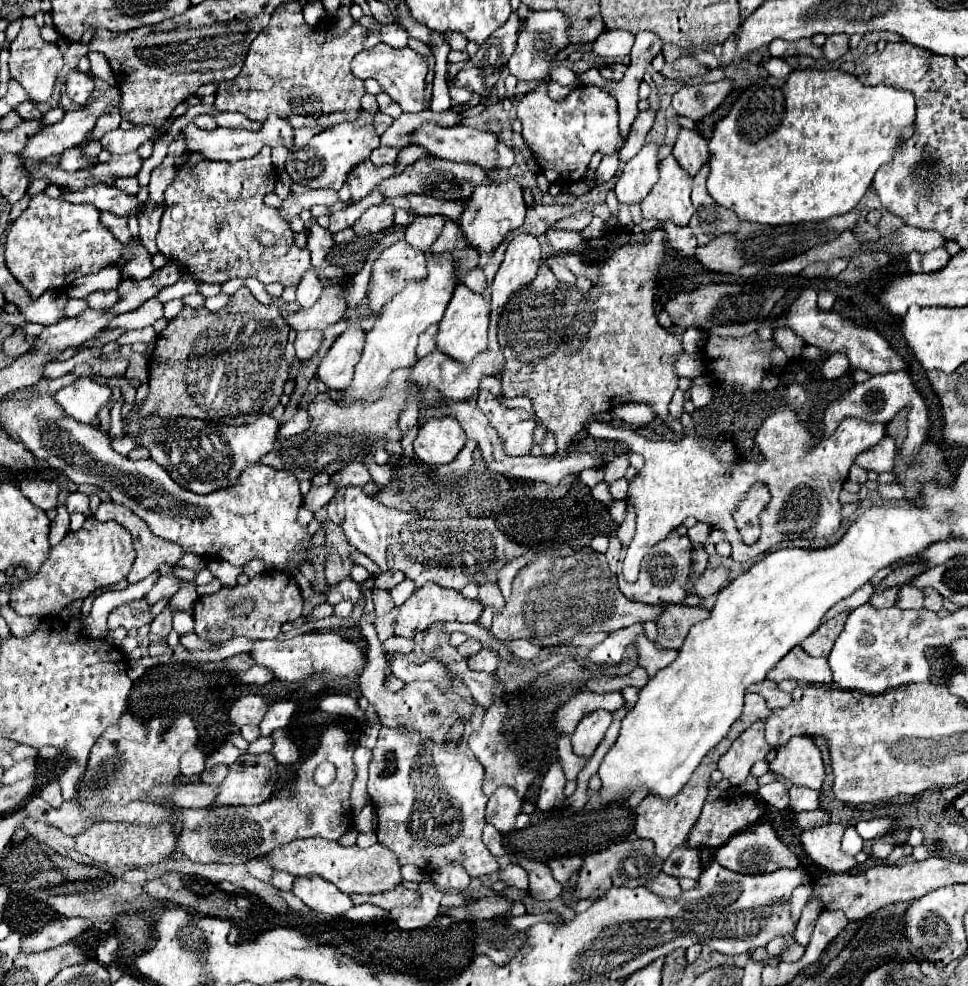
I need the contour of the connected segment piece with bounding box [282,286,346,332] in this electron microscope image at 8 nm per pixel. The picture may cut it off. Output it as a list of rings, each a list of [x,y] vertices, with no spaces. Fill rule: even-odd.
[[[330,286],[322,290],[320,300],[312,308],[302,308],[298,312],[282,312],[284,322],[294,330],[308,330],[308,328],[326,328],[342,320],[346,312],[346,300],[342,296],[340,286]]]

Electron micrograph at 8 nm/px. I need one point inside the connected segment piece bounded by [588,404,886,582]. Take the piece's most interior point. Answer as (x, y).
(680, 479)

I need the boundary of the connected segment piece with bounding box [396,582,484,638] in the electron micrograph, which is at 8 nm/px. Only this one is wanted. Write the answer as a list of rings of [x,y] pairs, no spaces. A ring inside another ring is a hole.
[[[434,582],[424,584],[422,588],[418,588],[402,606],[400,606],[400,616],[398,616],[398,624],[396,624],[396,636],[404,636],[404,638],[414,638],[418,632],[424,632],[432,622],[438,620],[458,620],[458,622],[476,622],[482,614],[484,606],[480,602],[472,602],[466,600],[460,592],[450,590],[450,588],[442,588]]]

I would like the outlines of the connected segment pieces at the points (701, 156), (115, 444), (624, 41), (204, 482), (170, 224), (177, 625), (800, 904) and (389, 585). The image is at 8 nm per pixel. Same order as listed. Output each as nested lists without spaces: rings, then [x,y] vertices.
[[[684,128],[678,134],[678,142],[676,142],[672,154],[690,176],[696,176],[696,172],[710,160],[708,142],[698,132],[684,130]]]
[[[124,436],[122,440],[112,440],[112,448],[122,454],[122,456],[128,456],[128,452],[136,446],[136,438],[134,436]]]
[[[606,30],[598,36],[598,40],[592,46],[592,52],[598,56],[626,56],[630,54],[634,44],[634,34],[626,30]]]
[[[266,414],[258,422],[248,426],[224,426],[208,420],[168,420],[166,424],[162,424],[160,420],[154,420],[154,418],[146,420],[144,424],[146,424],[146,432],[142,432],[140,440],[142,440],[142,446],[150,450],[150,458],[158,462],[162,468],[166,468],[172,480],[176,480],[182,488],[196,494],[210,494],[216,490],[230,488],[246,466],[260,462],[260,458],[274,448],[278,438],[278,428],[280,428],[280,422]]]
[[[264,147],[261,152],[250,158],[230,164],[210,162],[200,156],[188,156],[186,166],[178,168],[174,184],[166,190],[166,208],[160,222],[160,232],[156,238],[158,250],[170,258],[184,262],[188,272],[208,284],[224,284],[232,278],[256,278],[262,284],[280,282],[282,286],[298,286],[304,272],[312,268],[308,248],[298,248],[294,242],[294,232],[288,222],[280,218],[276,208],[264,204],[264,196],[274,192],[278,180],[271,160],[271,148]]]
[[[186,610],[186,612],[174,612],[174,630],[184,636],[188,632],[194,630],[194,620],[192,620],[192,612]]]
[[[804,884],[802,888],[796,888],[792,892],[792,900],[790,900],[790,914],[792,914],[792,920],[798,922],[800,918],[800,912],[804,908],[804,904],[808,902],[808,896],[810,896],[810,884]]]
[[[380,572],[378,576],[376,576],[376,582],[374,582],[374,586],[376,588],[382,588],[382,590],[392,590],[398,582],[402,582],[404,580],[404,576],[402,576],[402,572]]]

